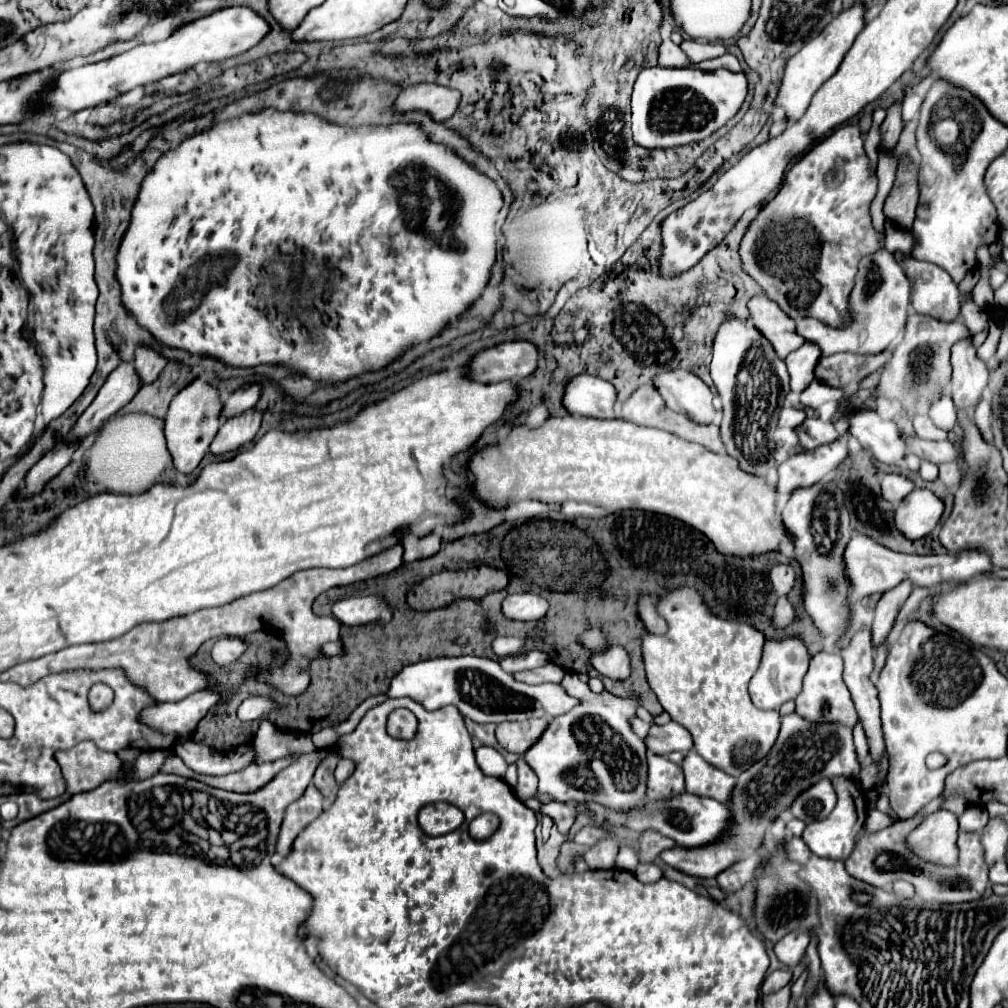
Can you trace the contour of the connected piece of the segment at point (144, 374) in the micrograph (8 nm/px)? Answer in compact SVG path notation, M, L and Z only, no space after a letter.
M141 348L139 352L135 352L135 372L137 372L137 376L141 378L141 384L143 386L147 386L147 384L151 384L151 382L155 382L157 380L157 376L159 376L159 372L165 368L165 364L167 364L167 360L165 358L161 358L155 350L151 350L151 348Z

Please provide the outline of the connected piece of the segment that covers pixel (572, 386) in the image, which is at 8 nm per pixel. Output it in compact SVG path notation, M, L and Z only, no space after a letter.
M575 376L567 384L563 404L573 416L617 418L617 390L597 376Z

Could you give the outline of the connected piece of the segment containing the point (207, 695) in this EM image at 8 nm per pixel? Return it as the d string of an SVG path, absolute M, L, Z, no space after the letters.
M219 688L195 692L185 700L163 702L143 710L141 722L161 732L171 732L177 734L179 738L189 738L195 732L199 720L221 700L223 700L223 692Z

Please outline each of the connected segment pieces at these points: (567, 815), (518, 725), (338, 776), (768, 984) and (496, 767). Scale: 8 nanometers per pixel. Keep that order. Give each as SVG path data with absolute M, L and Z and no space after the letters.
M559 802L543 804L541 812L547 814L555 822L555 826L559 828L561 834L567 834L571 824L573 824L573 820L575 820L575 808L573 808L571 802L569 804L559 804Z
M527 720L527 722L509 722L497 726L497 742L515 754L525 754L545 732L549 720Z
M341 758L339 760L339 766L337 766L337 770L335 770L335 780L337 780L337 784L343 784L351 774L353 774L353 764L351 764L351 760L345 760L345 758Z
M775 970L763 980L761 990L763 990L763 994L773 994L773 992L781 990L783 986L787 986L791 982L791 978L793 978L793 974L789 970Z
M479 746L475 750L475 754L477 754L477 764L479 764L479 768L483 770L485 776L501 778L501 776L505 775L508 763L505 762L505 758L495 748L491 748L491 746Z

